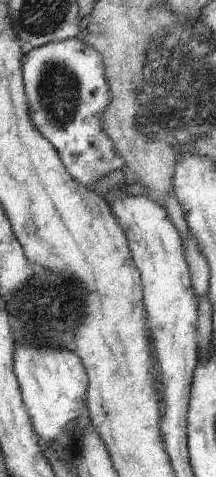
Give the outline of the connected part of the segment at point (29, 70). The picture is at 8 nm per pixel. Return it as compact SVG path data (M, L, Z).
M76 38L34 48L22 58L22 76L32 126L56 148L78 186L92 190L112 170L124 168L102 130L102 114L110 104L110 90L102 60L94 48Z

